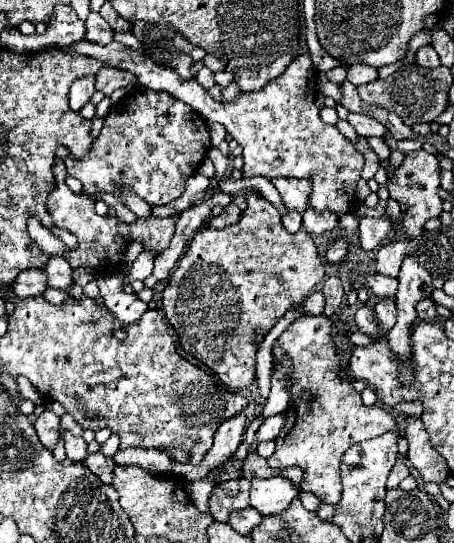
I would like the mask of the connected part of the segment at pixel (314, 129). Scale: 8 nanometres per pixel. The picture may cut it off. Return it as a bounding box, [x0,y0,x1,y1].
[70,40,364,216]

